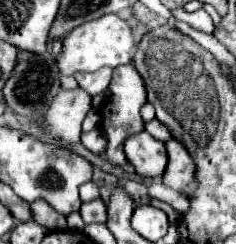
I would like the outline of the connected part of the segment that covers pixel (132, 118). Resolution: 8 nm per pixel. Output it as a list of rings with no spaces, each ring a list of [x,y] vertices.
[[[133,64],[127,66],[119,66],[113,72],[113,80],[111,80],[111,108],[103,118],[103,128],[105,128],[105,136],[109,140],[107,144],[107,158],[111,160],[111,164],[115,166],[123,166],[125,160],[125,152],[123,152],[123,142],[127,136],[137,134],[143,130],[143,120],[139,116],[141,106],[147,102],[147,92],[145,92],[145,82],[139,76],[139,72],[133,68]]]

